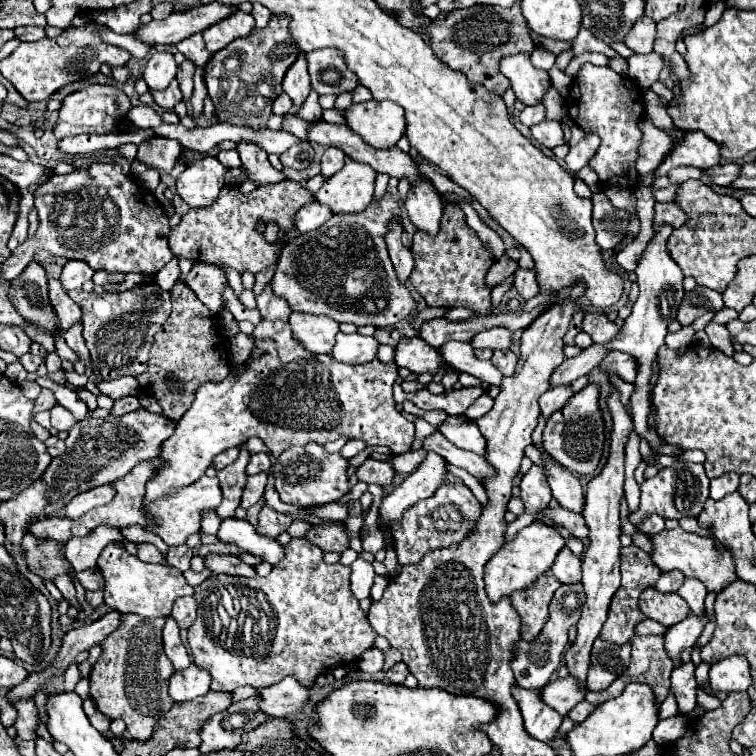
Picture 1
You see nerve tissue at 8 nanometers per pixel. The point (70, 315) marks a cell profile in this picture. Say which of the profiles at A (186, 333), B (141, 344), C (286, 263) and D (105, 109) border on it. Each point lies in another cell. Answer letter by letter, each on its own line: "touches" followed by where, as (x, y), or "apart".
A: apart
B: touches (77, 305)
C: apart
D: apart

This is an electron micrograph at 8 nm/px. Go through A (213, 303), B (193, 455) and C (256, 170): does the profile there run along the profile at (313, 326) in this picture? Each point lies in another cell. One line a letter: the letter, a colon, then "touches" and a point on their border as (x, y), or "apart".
A: apart
B: touches (300, 341)
C: apart

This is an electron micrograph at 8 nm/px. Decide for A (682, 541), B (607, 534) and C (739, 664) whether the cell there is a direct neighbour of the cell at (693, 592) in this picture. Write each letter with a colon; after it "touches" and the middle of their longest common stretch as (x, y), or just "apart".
A: touches (699, 581)
B: apart
C: apart

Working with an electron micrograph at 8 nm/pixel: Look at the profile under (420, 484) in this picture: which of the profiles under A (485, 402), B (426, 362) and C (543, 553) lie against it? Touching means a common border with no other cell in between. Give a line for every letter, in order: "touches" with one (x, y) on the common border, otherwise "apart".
A: apart
B: apart
C: apart

